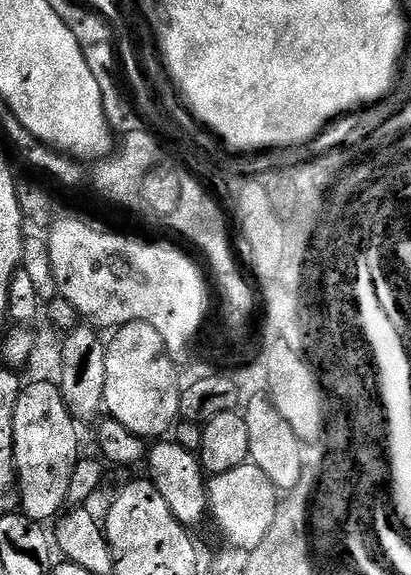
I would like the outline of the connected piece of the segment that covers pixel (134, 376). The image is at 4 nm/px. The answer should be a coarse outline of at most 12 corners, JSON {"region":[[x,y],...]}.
{"region":[[159,329],[108,340],[104,406],[131,433],[161,435],[183,383]]}

